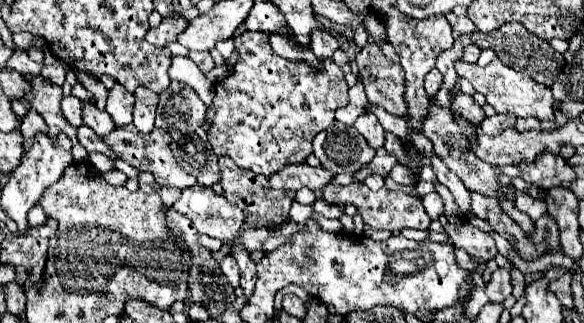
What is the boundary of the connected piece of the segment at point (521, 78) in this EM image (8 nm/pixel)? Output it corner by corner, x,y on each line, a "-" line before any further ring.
459,59
455,63
455,69
457,69
459,77
465,77
465,79
471,81
475,91
485,95
487,103
493,105
493,109
497,113
511,113
515,117
537,117
541,121
543,119
553,119
553,95
551,95
551,89
535,83
533,79
529,79
529,75
525,75
521,71
513,71
511,67
503,65
499,59
493,59
487,67
465,63
463,59

